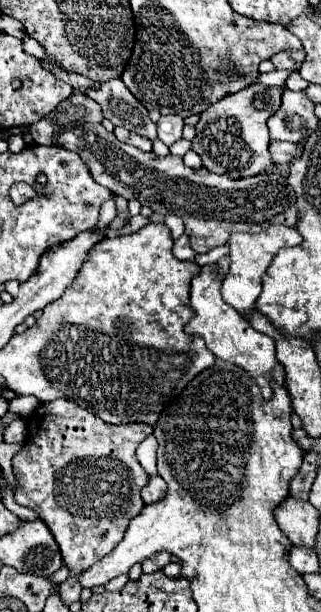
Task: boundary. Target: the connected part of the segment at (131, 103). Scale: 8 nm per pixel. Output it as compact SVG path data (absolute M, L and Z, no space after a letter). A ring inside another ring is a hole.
M120 78L102 82L98 90L90 90L86 94L100 104L104 118L116 126L136 132L148 140L156 140L156 124L148 118L148 110L132 96Z

